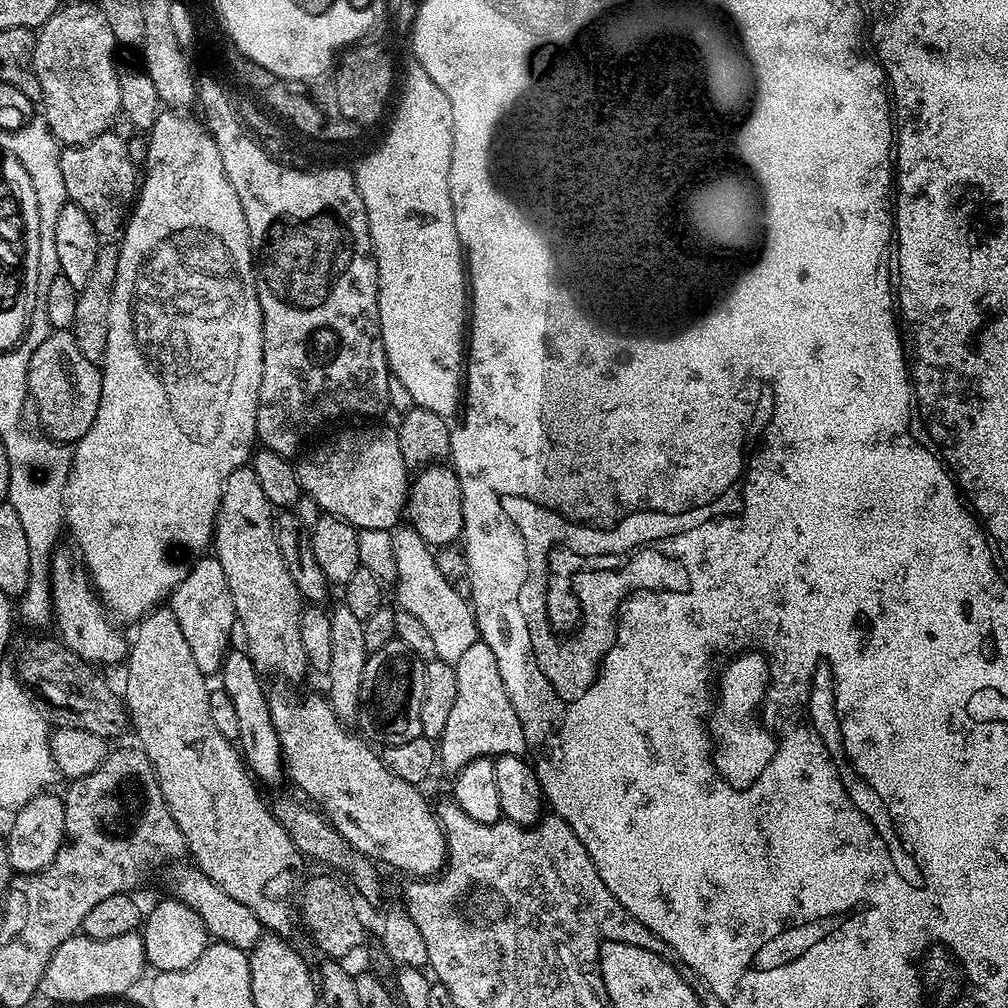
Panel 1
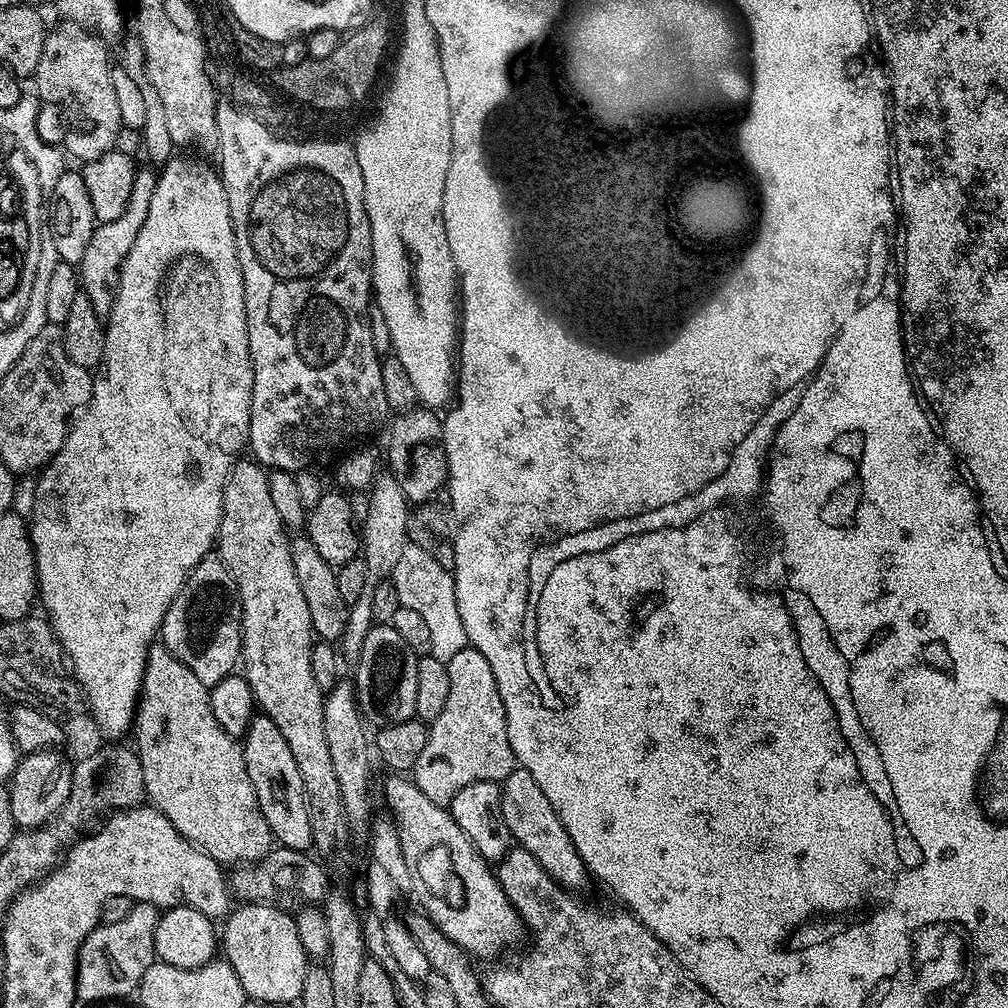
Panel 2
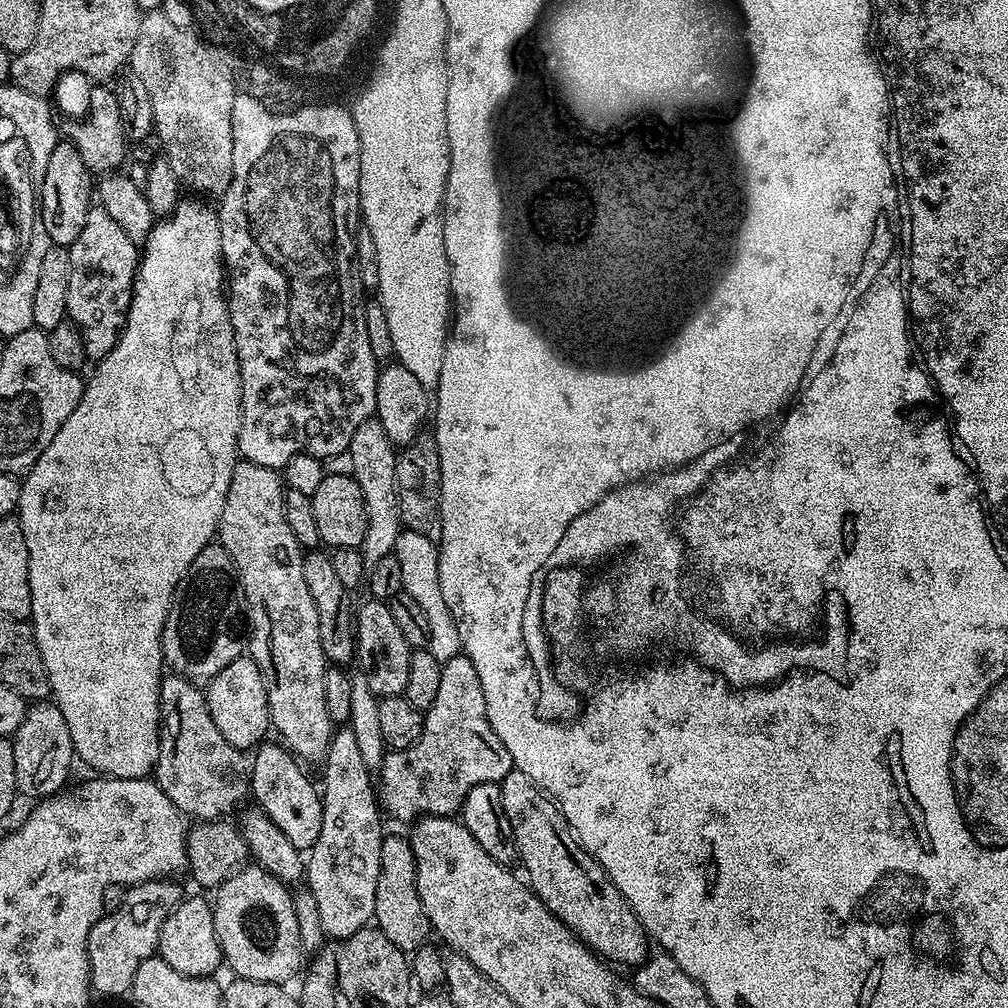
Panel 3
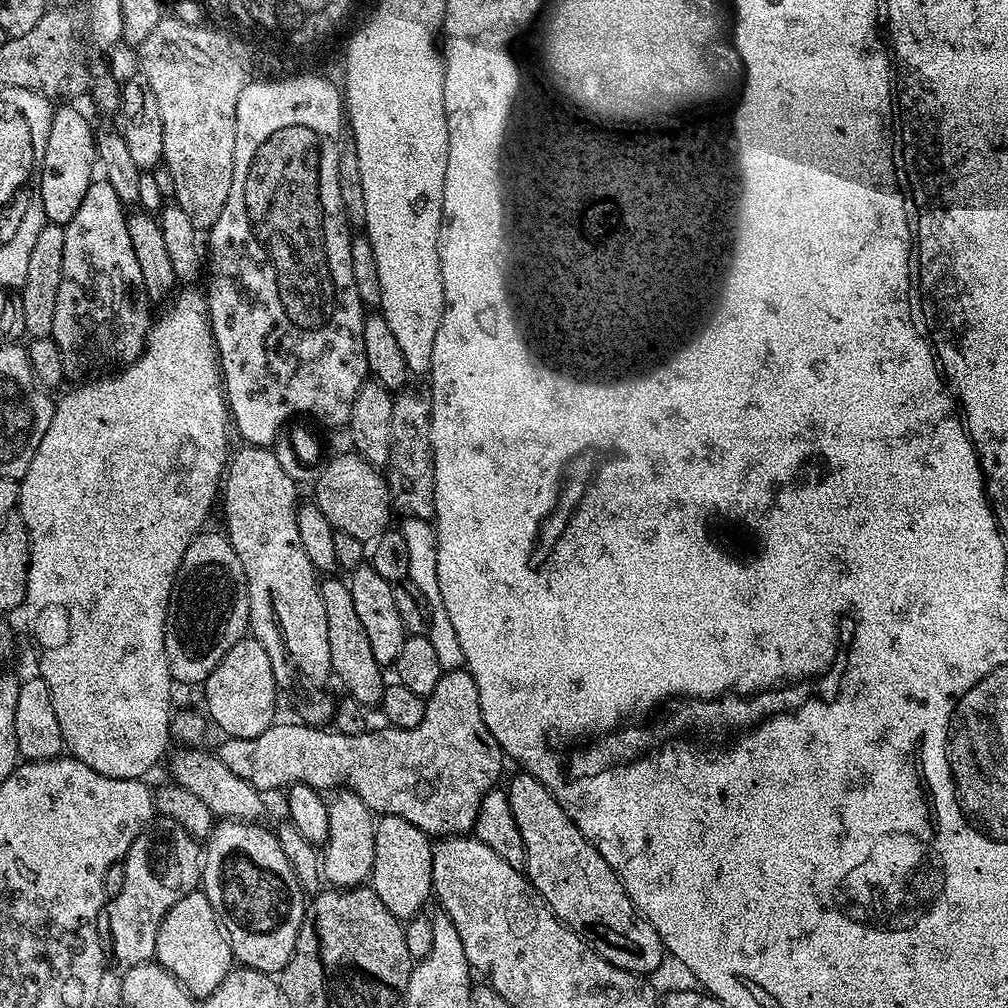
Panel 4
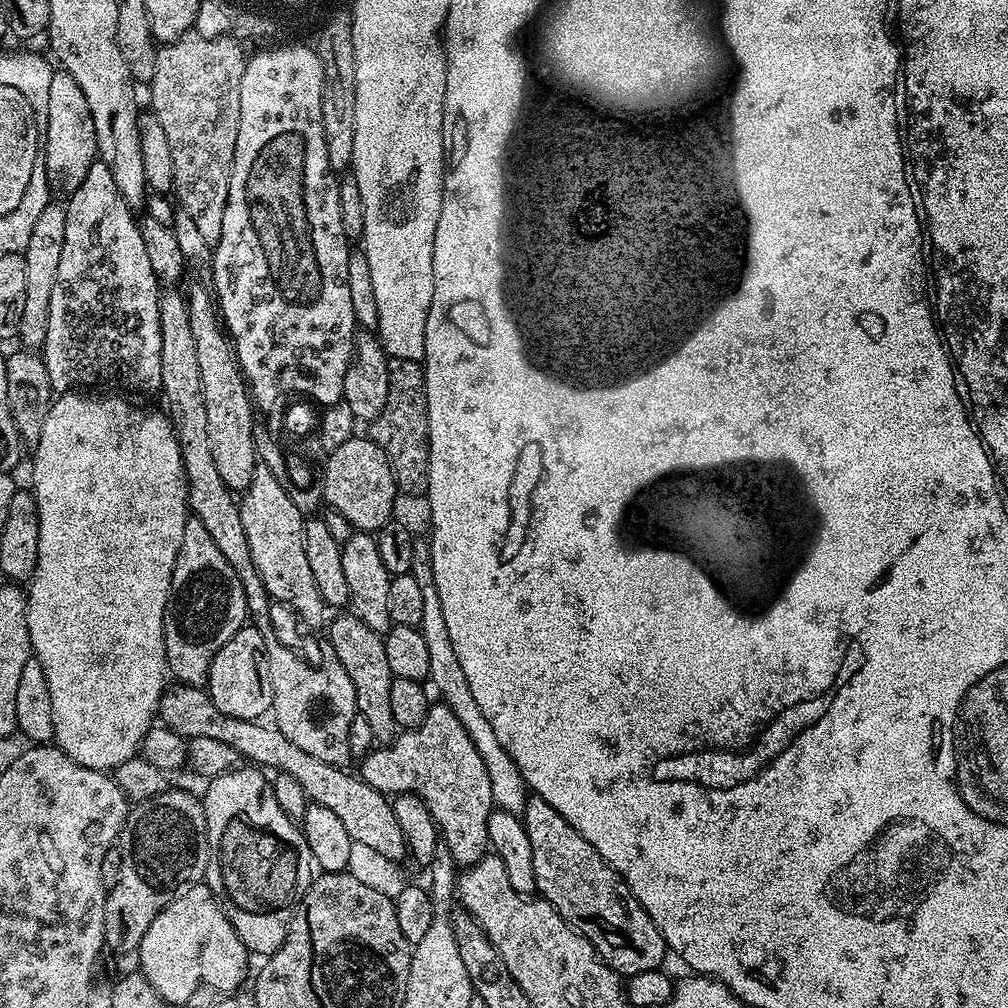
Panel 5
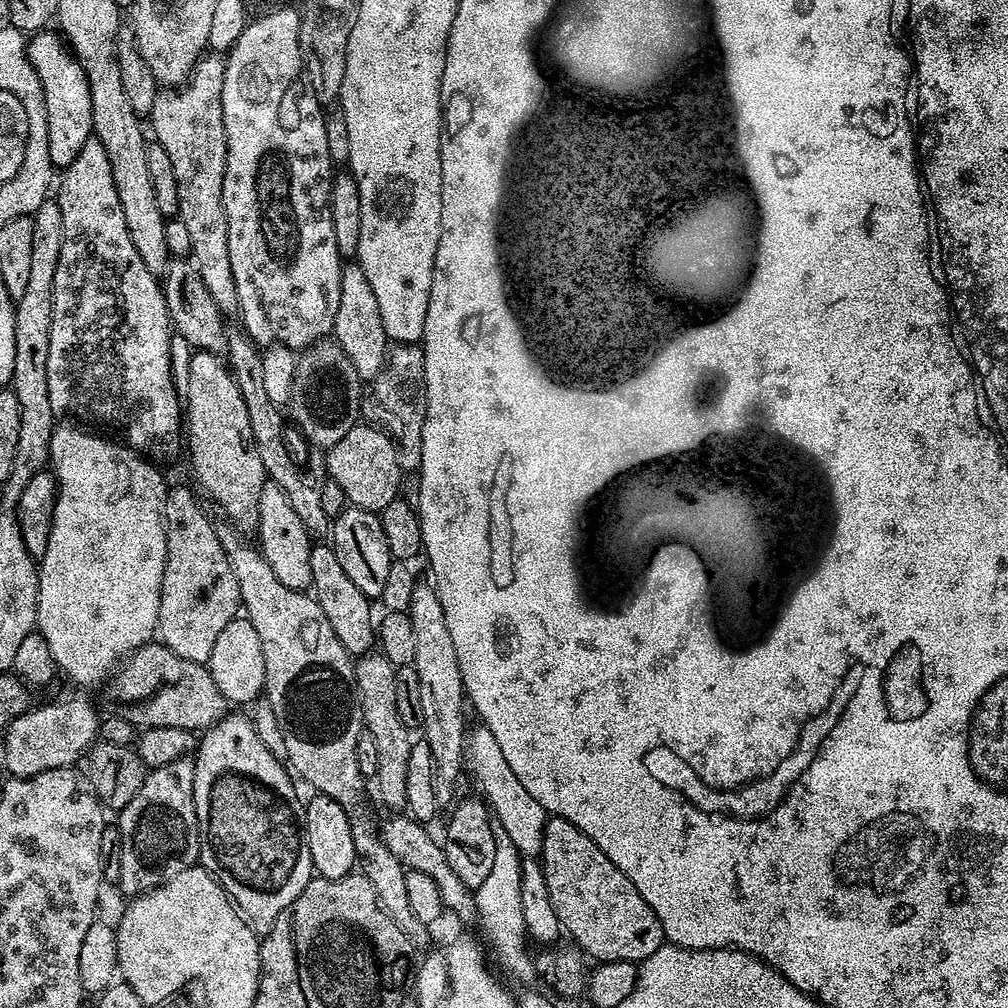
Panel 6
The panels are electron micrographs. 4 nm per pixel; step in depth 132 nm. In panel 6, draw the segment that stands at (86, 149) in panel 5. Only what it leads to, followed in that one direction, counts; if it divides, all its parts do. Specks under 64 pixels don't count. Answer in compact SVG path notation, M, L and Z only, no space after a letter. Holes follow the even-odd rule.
M41 30L28 40L28 57L42 82L42 94L48 119L48 145L53 169L63 170L78 158L82 146L93 139L90 86L82 66L72 55L71 48L55 31Z

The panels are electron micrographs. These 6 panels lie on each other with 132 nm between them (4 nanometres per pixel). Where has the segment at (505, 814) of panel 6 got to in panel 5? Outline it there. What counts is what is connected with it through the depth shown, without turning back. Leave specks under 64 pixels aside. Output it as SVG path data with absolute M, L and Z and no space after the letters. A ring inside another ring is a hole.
M417 538L414 542L414 562L410 573L418 578L418 586L422 586L422 622L418 625L422 638L426 638L426 651L430 654L430 670L428 675L431 683L436 683L440 691L439 699L454 710L454 714L470 734L470 740L474 746L478 746L478 754L482 757L482 763L486 766L486 775L490 777L490 794L492 803L499 811L523 813L530 795L530 789L525 784L514 758L506 754L502 742L498 742L494 734L494 726L486 722L486 714L474 702L474 694L470 694L470 682L466 682L466 674L458 662L458 654L454 654L454 642L450 642L450 634L446 630L446 618L442 618L442 606L434 587L432 577L432 550L427 539Z

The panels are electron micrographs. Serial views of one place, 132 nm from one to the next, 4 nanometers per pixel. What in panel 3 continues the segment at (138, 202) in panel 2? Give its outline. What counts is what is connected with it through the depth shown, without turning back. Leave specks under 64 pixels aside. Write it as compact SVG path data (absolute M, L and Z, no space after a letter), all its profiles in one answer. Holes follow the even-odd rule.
M93 206L88 211L86 226L82 226L82 234L67 245L70 254L70 286L66 290L67 319L76 325L82 334L84 354L89 361L99 362L114 346L124 329L124 317L128 315L128 307L132 301L132 283L136 281L136 266L138 263L138 246L126 235L126 230L106 214L99 206Z

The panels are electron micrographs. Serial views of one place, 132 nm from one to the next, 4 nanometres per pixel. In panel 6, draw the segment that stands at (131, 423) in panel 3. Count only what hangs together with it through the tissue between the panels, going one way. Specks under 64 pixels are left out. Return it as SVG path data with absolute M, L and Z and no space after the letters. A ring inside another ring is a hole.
M72 422L61 424L64 424L61 428L60 425L53 427L52 441L48 451L50 468L56 478L56 505L52 515L52 529L46 542L46 554L39 557L38 560L40 581L38 582L36 628L40 636L46 638L46 646L50 646L50 654L61 673L64 674L65 672L76 684L100 684L104 679L107 681L117 671L116 663L120 659L121 663L125 658L131 656L137 648L153 639L160 622L158 606L160 605L160 591L162 590L162 574L166 570L166 530L164 529L166 483L164 484L164 476L156 469L159 467L153 461L141 456L140 453L133 448L129 448L119 439L107 440L104 437L107 435L97 434L87 427L77 426ZM68 696L53 704L33 707L9 723L4 736L4 768L9 777L33 776L42 770L72 768L97 743L101 717L84 696Z

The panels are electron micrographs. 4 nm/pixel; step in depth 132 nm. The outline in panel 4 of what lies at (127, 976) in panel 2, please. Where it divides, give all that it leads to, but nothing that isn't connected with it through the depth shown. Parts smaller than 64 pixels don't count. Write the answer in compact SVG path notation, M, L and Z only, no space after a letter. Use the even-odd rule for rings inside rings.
M160 818L134 838L122 863L126 870L122 890L105 903L102 913L102 936L120 970L149 963L155 957L162 918L201 883L202 848L178 821Z

